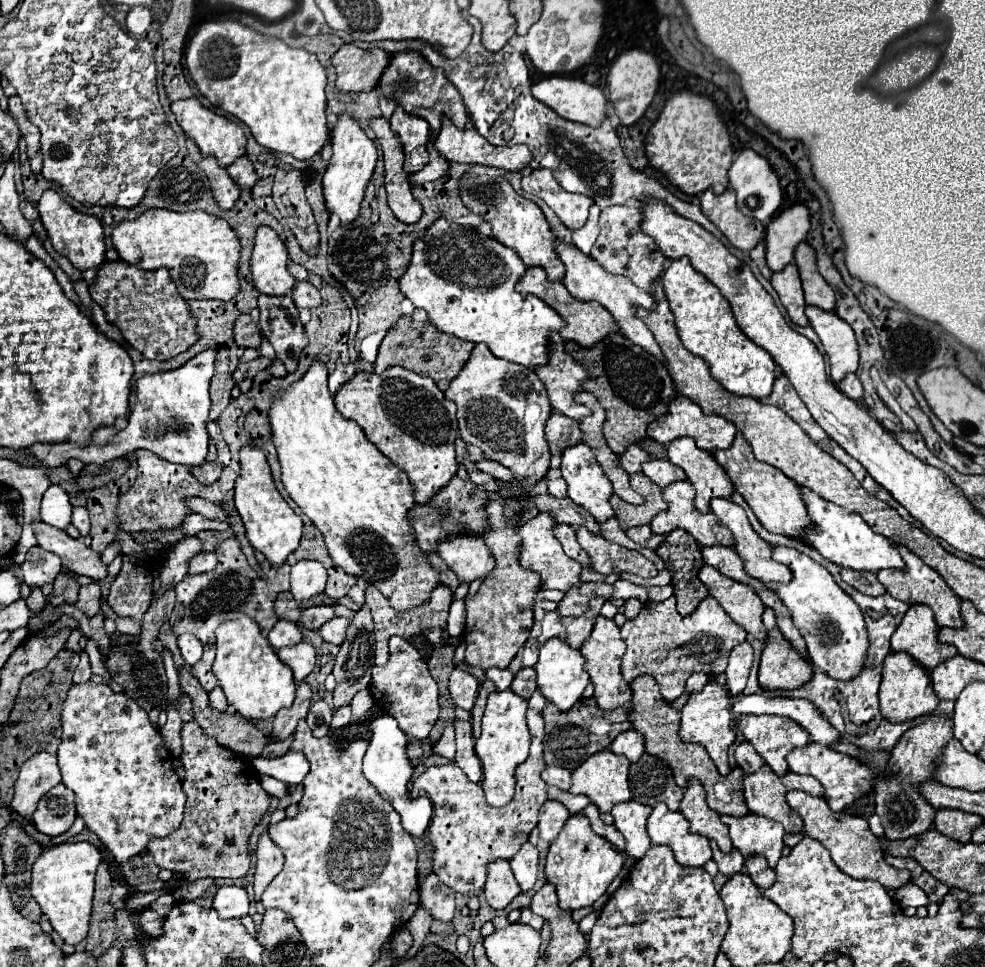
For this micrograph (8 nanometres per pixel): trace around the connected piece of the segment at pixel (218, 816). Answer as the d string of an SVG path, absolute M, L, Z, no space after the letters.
M197 722L183 724L181 748L183 752L179 760L183 762L183 768L187 772L183 778L183 792L187 796L185 816L181 826L173 830L171 836L149 840L149 854L153 856L159 868L167 868L175 874L183 874L187 882L195 882L199 878L241 878L247 874L251 864L247 840L251 836L253 826L269 808L269 794L257 782L259 778L257 778L257 772L253 772L251 762L241 754L235 754L233 750L219 746L217 740L205 736Z

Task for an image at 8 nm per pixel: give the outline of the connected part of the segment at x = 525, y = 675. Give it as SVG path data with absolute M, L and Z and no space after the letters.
M521 668L515 674L513 682L511 682L511 690L517 696L525 698L525 700L531 698L531 694L535 692L535 688L537 688L537 684L535 684L535 668Z

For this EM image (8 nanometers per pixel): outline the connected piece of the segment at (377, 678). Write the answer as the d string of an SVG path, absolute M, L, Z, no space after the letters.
M393 636L389 640L389 662L385 666L375 666L371 676L371 694L375 706L385 714L393 716L399 722L399 728L417 740L425 740L435 720L439 718L439 692L437 682L431 678L425 660L419 652L401 636Z

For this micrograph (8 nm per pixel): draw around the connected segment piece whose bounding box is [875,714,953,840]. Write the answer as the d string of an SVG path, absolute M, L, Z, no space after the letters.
M933 714L929 720L909 728L891 750L889 772L893 772L893 780L879 780L879 786L875 788L875 812L879 814L881 824L885 828L885 836L889 840L905 840L923 834L933 824L935 808L927 804L927 800L921 800L917 784L921 784L921 780L933 778L931 774L935 768L933 760L935 756L941 754L941 748L951 738L953 738L953 718Z

